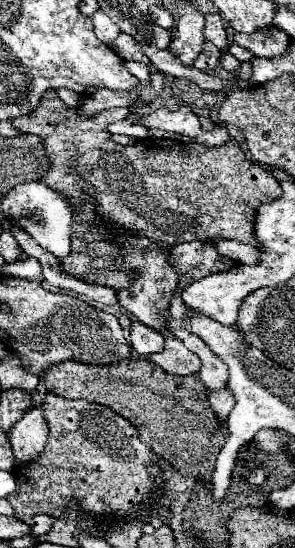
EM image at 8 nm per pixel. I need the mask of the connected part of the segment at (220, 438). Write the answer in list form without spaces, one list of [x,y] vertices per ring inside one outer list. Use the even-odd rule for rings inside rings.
[[[146,358],[120,360],[108,366],[66,360],[50,366],[44,372],[42,382],[48,392],[60,398],[80,398],[112,408],[138,430],[140,440],[146,442],[156,456],[184,460],[172,464],[184,474],[184,478],[196,478],[202,482],[212,480],[212,468],[228,438],[228,426],[214,416],[214,410],[208,404],[206,388],[198,374],[186,378],[168,376]]]

